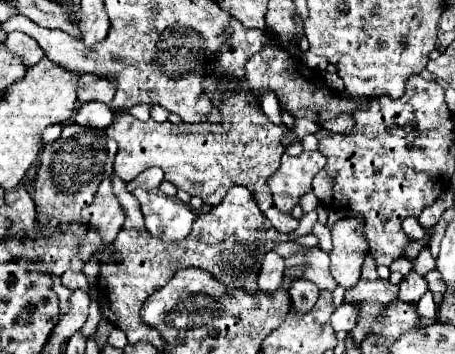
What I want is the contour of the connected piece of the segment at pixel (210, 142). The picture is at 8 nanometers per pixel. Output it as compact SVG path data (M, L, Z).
M233 19L233 37L229 37L229 41L225 43L225 49L221 49L221 53L217 55L217 61L211 63L209 73L207 73L207 85L205 85L205 93L209 93L213 105L221 111L221 123L211 125L211 123L157 123L153 119L149 121L139 121L133 115L125 113L125 115L115 115L113 123L107 127L107 135L111 139L115 139L119 143L119 151L115 157L115 175L129 183L133 181L141 171L145 171L147 167L161 167L165 173L165 179L171 181L177 189L187 191L189 195L197 195L201 197L207 205L217 207L225 193L233 187L233 185L241 185L247 187L253 193L253 199L257 201L261 211L267 211L273 207L273 199L267 187L267 177L271 173L275 173L281 155L285 153L285 149L281 147L281 137L283 133L287 133L287 127L279 127L273 125L265 113L261 111L259 105L253 105L253 97L249 93L249 87L245 85L245 61L253 55L259 53L263 47L277 47L283 49L287 53L293 53L293 47L289 47L283 41L277 41L275 37L265 35L261 29L247 29L241 21Z

